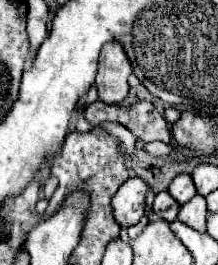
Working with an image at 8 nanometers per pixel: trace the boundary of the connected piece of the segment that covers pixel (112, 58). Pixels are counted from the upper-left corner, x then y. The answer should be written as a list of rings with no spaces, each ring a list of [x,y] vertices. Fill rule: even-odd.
[[[107,42],[101,48],[99,72],[95,78],[95,86],[99,90],[99,100],[103,100],[107,104],[119,104],[129,92],[127,78],[131,74],[133,74],[133,68],[131,68],[131,62],[129,62],[123,46],[117,42]]]

